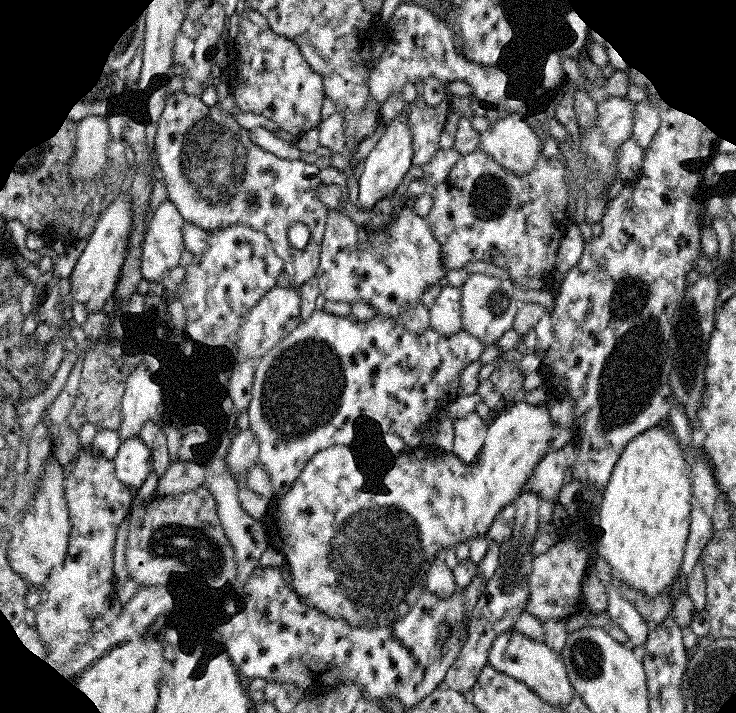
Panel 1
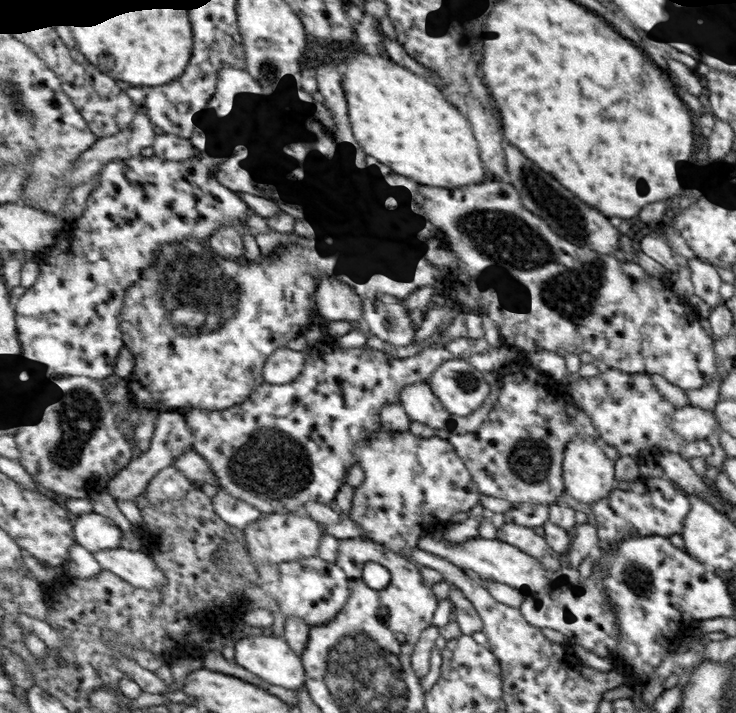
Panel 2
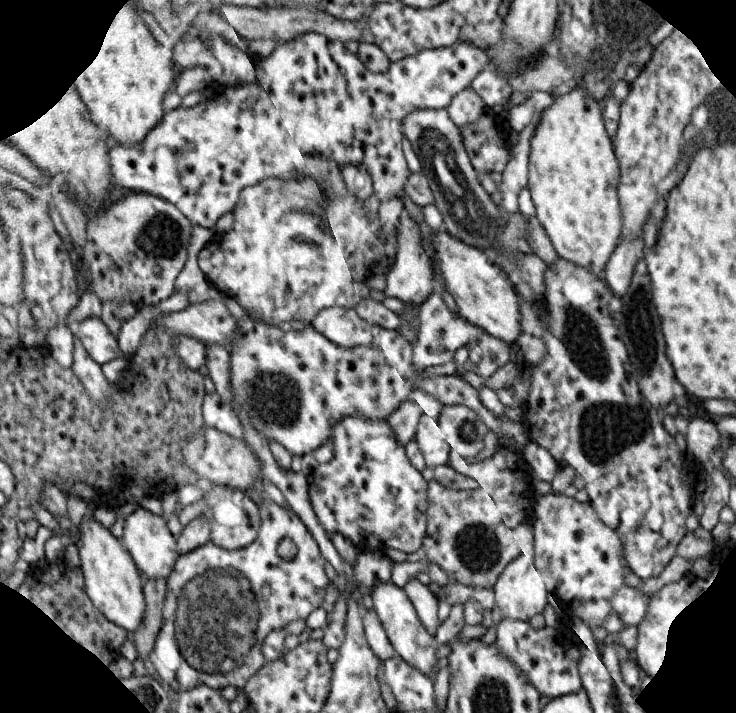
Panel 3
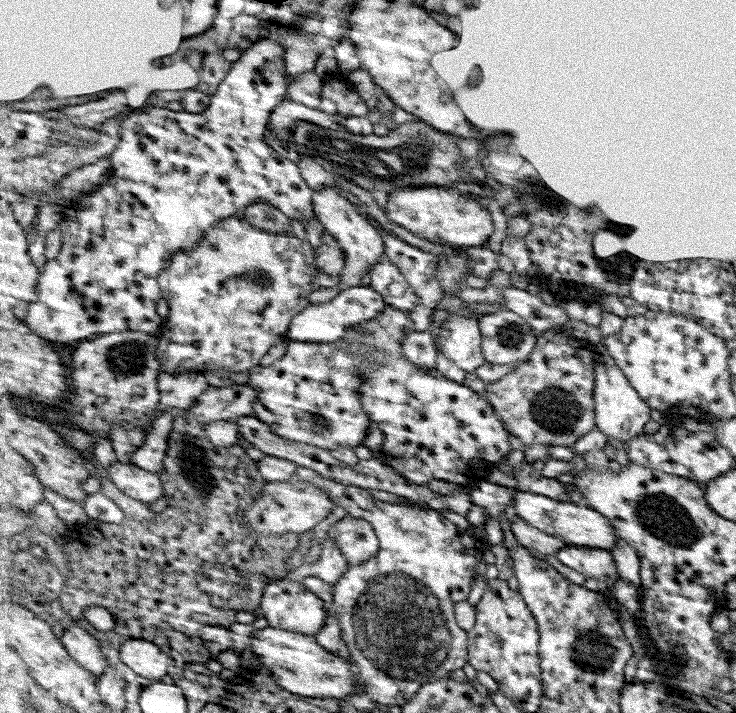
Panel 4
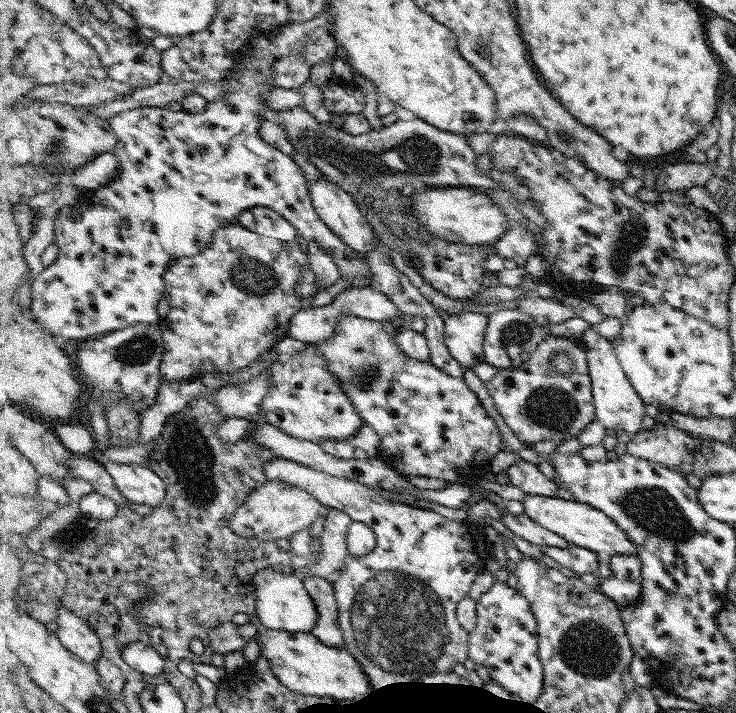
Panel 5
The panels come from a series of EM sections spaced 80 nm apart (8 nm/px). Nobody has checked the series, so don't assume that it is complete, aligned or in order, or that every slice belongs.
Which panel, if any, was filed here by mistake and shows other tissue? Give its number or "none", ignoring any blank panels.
none

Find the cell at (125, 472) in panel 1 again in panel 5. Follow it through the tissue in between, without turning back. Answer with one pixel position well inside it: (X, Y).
(141, 486)

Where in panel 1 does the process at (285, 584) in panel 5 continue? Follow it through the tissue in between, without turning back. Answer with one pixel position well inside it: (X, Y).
(163, 245)

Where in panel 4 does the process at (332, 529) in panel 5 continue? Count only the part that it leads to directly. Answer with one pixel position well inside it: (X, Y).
(331, 566)

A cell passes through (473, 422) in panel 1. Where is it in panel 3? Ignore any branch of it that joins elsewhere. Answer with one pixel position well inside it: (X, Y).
(411, 281)

